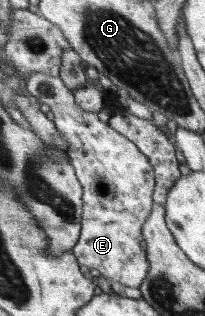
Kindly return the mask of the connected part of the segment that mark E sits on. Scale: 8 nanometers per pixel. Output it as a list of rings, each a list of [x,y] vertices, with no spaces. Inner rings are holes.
[[[34,72],[28,79],[28,92],[37,97],[45,109],[54,115],[53,121],[58,126],[60,135],[68,142],[68,157],[78,172],[84,195],[84,213],[82,236],[72,250],[80,264],[95,268],[103,277],[110,278],[131,288],[141,288],[143,281],[150,274],[150,260],[145,247],[144,226],[155,206],[154,192],[157,175],[151,160],[130,138],[123,136],[110,122],[103,122],[96,112],[83,110],[76,101],[74,91],[59,76],[49,76]]]

